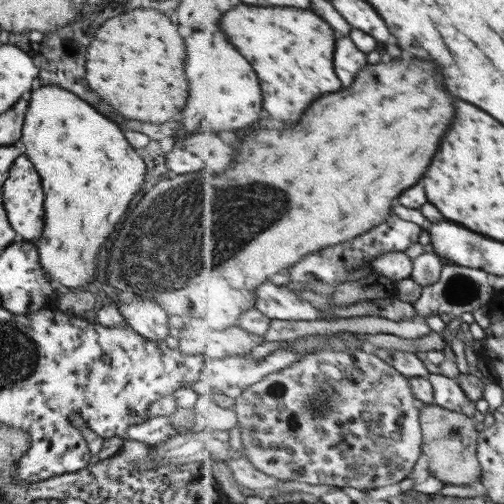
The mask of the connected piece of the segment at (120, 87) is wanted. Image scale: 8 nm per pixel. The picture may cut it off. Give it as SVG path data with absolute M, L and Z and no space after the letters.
M137 8L99 26L85 52L85 80L117 114L129 120L161 124L185 104L183 58L185 48L175 24L155 10Z

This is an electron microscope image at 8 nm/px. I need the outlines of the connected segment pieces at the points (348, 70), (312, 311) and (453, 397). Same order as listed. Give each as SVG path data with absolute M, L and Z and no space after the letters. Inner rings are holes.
M339 38L339 48L335 50L335 70L345 86L351 86L361 68L367 66L367 54L361 52L351 38Z
M263 283L257 290L256 309L277 320L319 320L321 311L286 286Z
M431 374L428 379L435 388L435 403L443 408L465 413L469 417L475 416L475 401L467 396L457 379L439 374Z

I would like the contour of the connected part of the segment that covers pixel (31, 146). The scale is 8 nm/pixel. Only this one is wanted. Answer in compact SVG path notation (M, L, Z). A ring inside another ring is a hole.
M40 86L30 91L18 145L41 179L43 229L41 236L35 240L35 248L42 276L47 283L56 282L69 290L86 289L97 274L97 252L123 220L129 202L139 192L145 166L134 149L125 142L117 124L109 122L83 100L57 86Z

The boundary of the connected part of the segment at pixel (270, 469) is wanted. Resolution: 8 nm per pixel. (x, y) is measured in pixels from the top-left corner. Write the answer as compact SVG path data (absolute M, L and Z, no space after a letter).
M353 348L343 350L343 352L333 352L333 350L329 352L329 350L319 349L314 353L305 354L299 362L295 362L289 368L267 374L261 382L257 382L241 392L235 400L233 417L239 426L238 430L234 432L236 438L238 438L239 454L249 458L257 470L261 470L261 472L273 476L273 478L279 478L279 480L327 484L327 486L336 486L341 489L351 487L361 490L377 490L381 486L389 486L389 484L397 484L397 482L405 480L414 471L419 459L422 458L424 436L421 431L421 414L422 403L415 396L409 377L373 352L369 352L369 350L364 352L361 348Z

